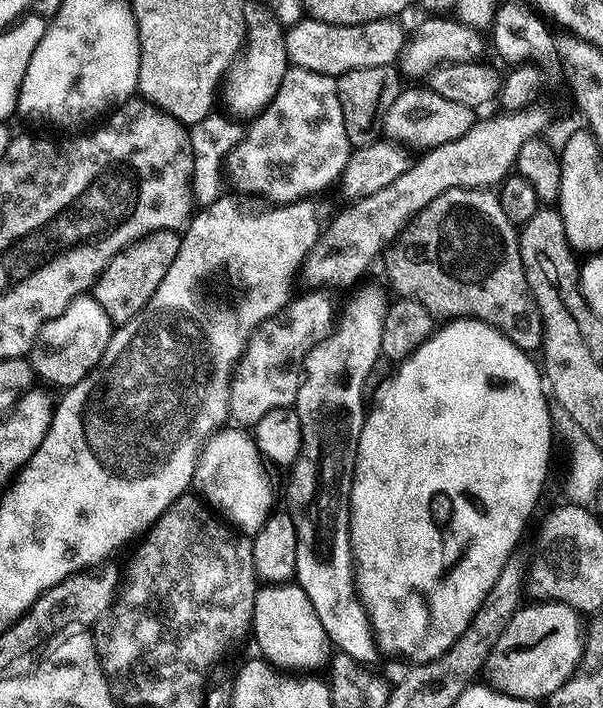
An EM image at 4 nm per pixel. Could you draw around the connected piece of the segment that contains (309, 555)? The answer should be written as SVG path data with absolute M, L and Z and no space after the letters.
M357 287L352 297L344 304L344 309L339 309L338 319L334 327L325 336L324 340L318 342L308 352L308 357L304 360L303 379L300 382L300 389L296 395L294 405L298 416L298 422L301 424L301 448L296 456L296 460L290 465L292 477L288 480L288 505L286 511L292 517L294 530L298 534L298 558L296 559L295 583L300 585L302 590L306 590L306 598L310 598L310 606L314 606L314 611L318 613L318 618L322 622L322 630L326 630L329 641L339 651L350 654L350 658L359 660L360 663L371 665L372 659L378 656L376 641L372 635L372 626L368 621L368 615L364 613L364 608L360 605L359 597L356 595L356 584L354 581L354 565L352 563L352 531L350 530L350 506L352 505L352 479L354 478L354 466L356 465L356 451L358 450L358 438L362 434L366 407L364 408L364 387L368 384L368 375L376 368L376 360L381 359L380 347L382 346L382 322L389 306L389 301L384 300L384 292L380 288L360 288Z

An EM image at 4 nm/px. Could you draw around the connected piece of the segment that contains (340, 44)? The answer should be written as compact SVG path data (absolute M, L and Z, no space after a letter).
M308 16L291 25L284 35L287 58L293 67L335 77L350 70L366 70L366 66L395 65L405 39L405 29L392 18L358 25L334 25Z

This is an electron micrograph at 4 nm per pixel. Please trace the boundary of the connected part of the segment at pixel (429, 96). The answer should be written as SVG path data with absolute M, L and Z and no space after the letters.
M427 86L408 87L401 90L398 98L394 98L394 106L390 106L390 110L386 110L384 115L382 132L391 143L408 150L427 150L442 146L446 142L454 142L462 138L462 134L471 132L478 119L473 108L462 106L462 102L450 102L450 98L442 98L442 94L433 92Z

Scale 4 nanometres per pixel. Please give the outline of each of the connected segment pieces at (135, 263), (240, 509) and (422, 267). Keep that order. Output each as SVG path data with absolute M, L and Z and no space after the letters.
M176 230L152 232L150 235L129 244L104 267L102 274L95 282L94 295L98 306L102 306L102 310L111 318L113 325L125 324L127 320L133 320L139 312L143 312L150 302L154 290L158 290L158 282L162 282L162 278L166 278L166 270L170 270L170 262L174 262L174 257L177 256L180 238L181 233Z
M236 426L228 427L221 427L204 441L204 448L200 451L200 457L192 475L192 488L203 497L207 507L219 513L229 525L235 526L241 533L254 534L267 522L268 517L274 511L272 480L268 477L269 465L266 463L264 456L261 455L255 439L247 431Z
M451 188L431 200L389 243L382 256L384 272L397 297L413 300L437 321L481 320L525 350L539 349L544 338L540 312L528 290L517 229L506 218L495 191L486 188Z

